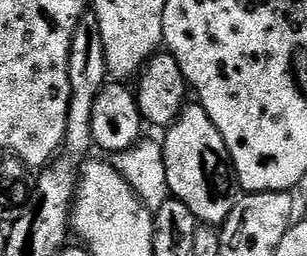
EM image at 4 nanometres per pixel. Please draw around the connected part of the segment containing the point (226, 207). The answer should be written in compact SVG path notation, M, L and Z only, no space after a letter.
M188 105L176 122L167 128L165 135L168 136L162 139L162 146L171 198L187 205L190 213L194 213L201 224L222 225L242 195L242 188L236 181L236 171L232 167L232 158L226 149L226 141L222 141L222 133L218 133L204 107Z

